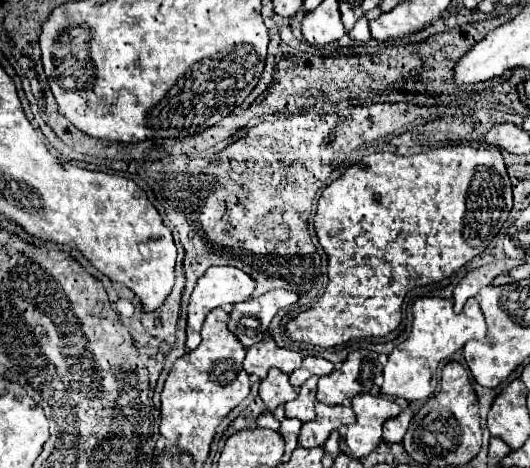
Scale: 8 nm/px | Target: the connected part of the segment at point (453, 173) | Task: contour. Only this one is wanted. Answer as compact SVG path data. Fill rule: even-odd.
M454 144L454 146L444 146L444 148L428 150L424 154L414 154L414 156L396 156L396 154L388 154L388 152L376 152L376 154L364 156L358 164L350 166L338 180L334 180L330 186L326 186L322 196L318 198L314 228L316 228L318 242L328 256L328 286L316 304L312 304L308 310L300 312L292 320L288 320L284 334L290 340L306 342L306 344L322 346L322 348L340 346L352 338L368 338L368 336L382 338L382 336L390 334L392 330L396 330L400 326L400 316L402 316L400 308L402 308L404 296L416 286L426 286L426 284L448 278L458 268L462 268L468 260L472 260L482 250L486 250L488 244L492 242L492 238L502 228L502 224L506 222L510 210L512 210L512 186L510 186L510 178L508 178L508 172L506 172L506 166L504 166L504 160L502 160L502 154L498 148L474 148L474 146Z

